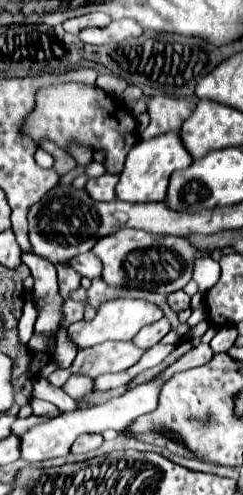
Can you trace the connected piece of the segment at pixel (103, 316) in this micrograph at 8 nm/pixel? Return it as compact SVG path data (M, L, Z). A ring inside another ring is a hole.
M115 299L109 303L103 303L97 309L95 319L91 321L77 321L69 327L69 337L79 345L79 347L93 347L97 343L105 343L105 341L129 341L137 335L137 331L157 319L161 319L163 313L159 307L155 307L153 303L141 301L141 299Z

